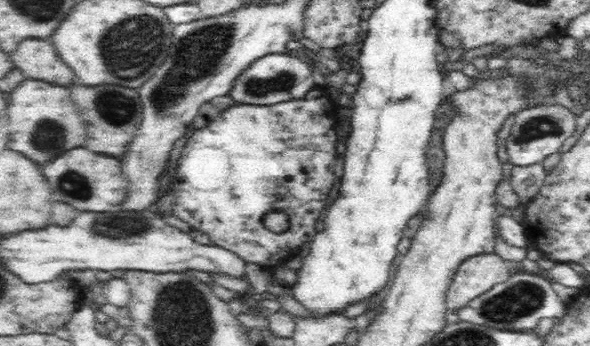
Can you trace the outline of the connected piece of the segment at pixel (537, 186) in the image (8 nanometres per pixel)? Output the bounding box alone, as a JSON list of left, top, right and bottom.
[508,162,547,204]

